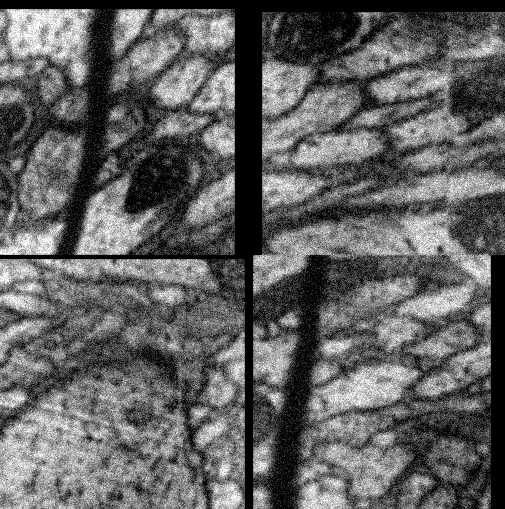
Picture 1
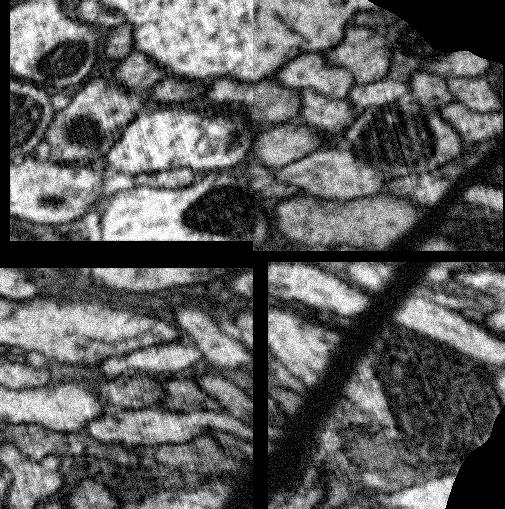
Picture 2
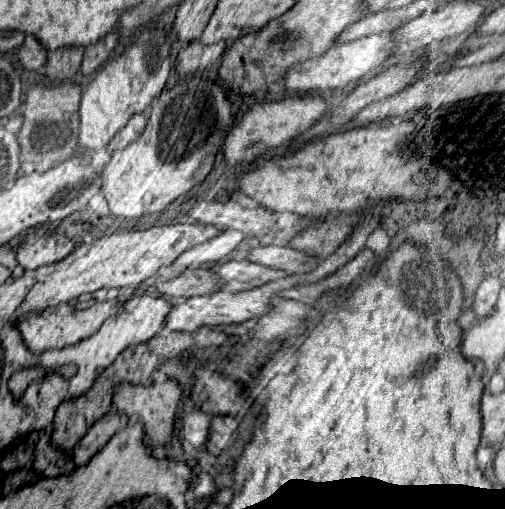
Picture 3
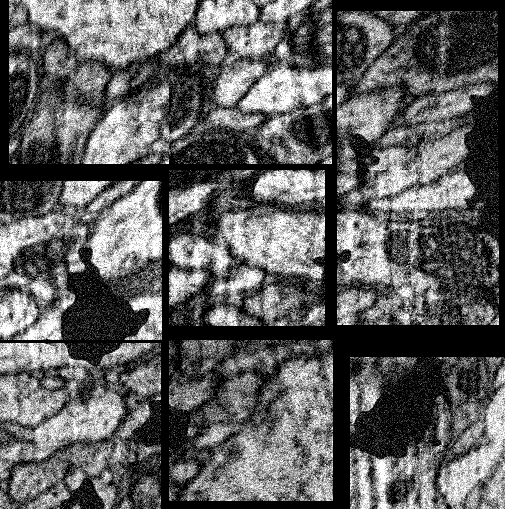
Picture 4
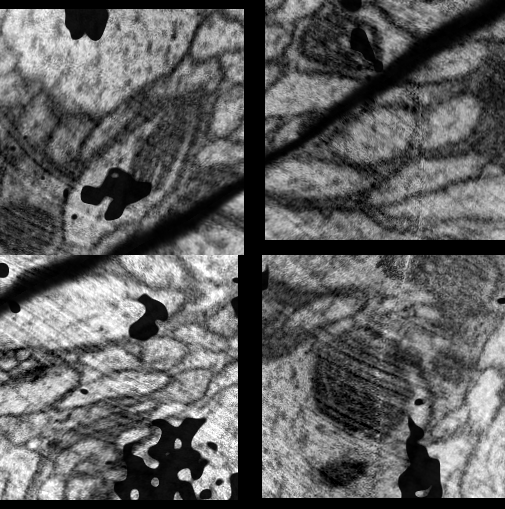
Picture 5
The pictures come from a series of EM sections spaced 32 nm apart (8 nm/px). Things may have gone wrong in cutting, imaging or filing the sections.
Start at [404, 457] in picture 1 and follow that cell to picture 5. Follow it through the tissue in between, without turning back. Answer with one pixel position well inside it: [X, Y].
[23, 466]

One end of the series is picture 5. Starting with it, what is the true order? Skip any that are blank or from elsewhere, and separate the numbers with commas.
5, 4, 3, 2, 1

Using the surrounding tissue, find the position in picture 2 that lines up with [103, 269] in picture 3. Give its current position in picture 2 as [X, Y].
[53, 333]

